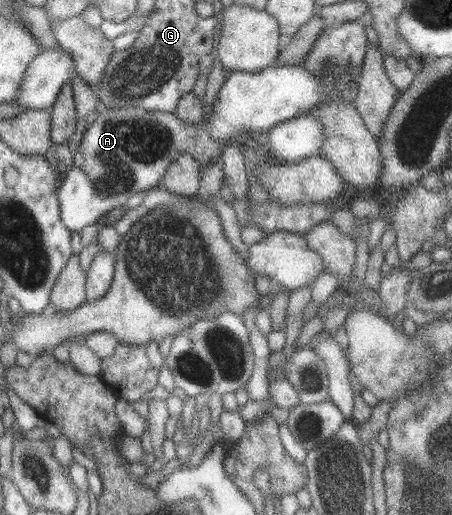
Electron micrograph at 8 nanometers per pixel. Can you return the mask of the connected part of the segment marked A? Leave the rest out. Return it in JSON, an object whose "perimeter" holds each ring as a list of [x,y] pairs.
{"perimeter":[[[301,63],[293,66],[268,66],[255,73],[231,72],[217,91],[203,127],[198,123],[195,126],[184,126],[172,112],[147,111],[127,105],[117,109],[105,108],[103,113],[93,114],[89,119],[83,138],[71,153],[65,178],[59,185],[59,191],[55,192],[59,219],[70,232],[79,233],[85,225],[101,223],[104,213],[123,206],[132,194],[141,194],[157,185],[167,166],[180,153],[188,153],[193,161],[205,163],[205,167],[209,167],[225,149],[228,141],[239,142],[243,135],[266,132],[278,123],[301,116],[303,111],[327,102],[329,101],[321,96],[318,77],[303,69]]]}

